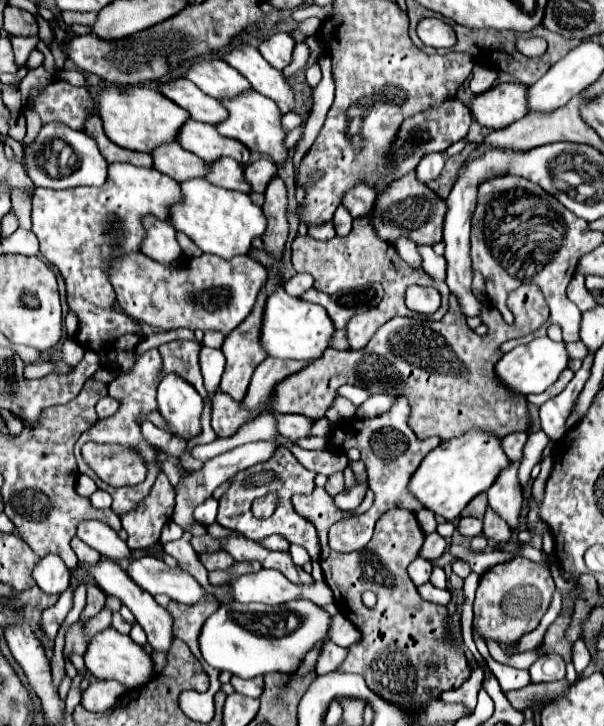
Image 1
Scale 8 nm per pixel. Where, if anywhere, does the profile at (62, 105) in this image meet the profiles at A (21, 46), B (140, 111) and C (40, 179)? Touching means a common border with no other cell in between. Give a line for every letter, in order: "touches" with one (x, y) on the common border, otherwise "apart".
A: apart
B: touches (96, 106)
C: touches (64, 124)

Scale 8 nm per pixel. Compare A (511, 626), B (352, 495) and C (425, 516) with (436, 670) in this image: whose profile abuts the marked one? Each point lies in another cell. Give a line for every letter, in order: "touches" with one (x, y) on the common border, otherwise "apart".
A: apart
B: touches (339, 508)
C: touches (419, 523)

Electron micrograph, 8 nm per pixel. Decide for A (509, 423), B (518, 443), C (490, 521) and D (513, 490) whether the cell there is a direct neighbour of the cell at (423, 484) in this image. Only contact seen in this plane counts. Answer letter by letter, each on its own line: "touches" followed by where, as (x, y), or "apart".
A: touches (473, 429)
B: touches (505, 451)
C: apart
D: touches (497, 477)

